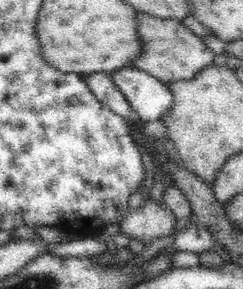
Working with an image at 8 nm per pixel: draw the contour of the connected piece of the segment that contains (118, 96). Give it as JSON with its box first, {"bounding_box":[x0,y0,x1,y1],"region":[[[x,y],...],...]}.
{"bounding_box":[86,73,133,117],"region":[[[94,73],[86,76],[86,81],[89,81],[88,86],[92,88],[96,98],[101,100],[101,103],[104,103],[114,113],[122,117],[133,115],[129,101],[126,101],[124,95],[118,91],[117,85],[110,78],[110,74]]]}

